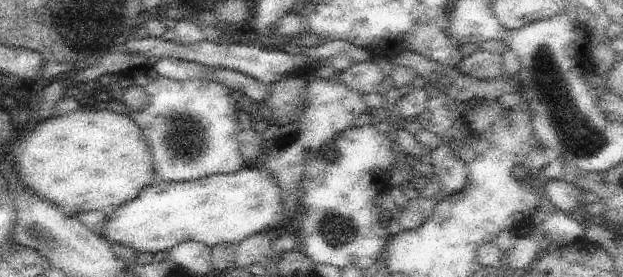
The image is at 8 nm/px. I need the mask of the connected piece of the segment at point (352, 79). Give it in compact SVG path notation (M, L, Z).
M376 59L367 62L354 63L352 67L338 74L350 90L356 90L366 96L376 93L384 82L384 73L378 67Z

